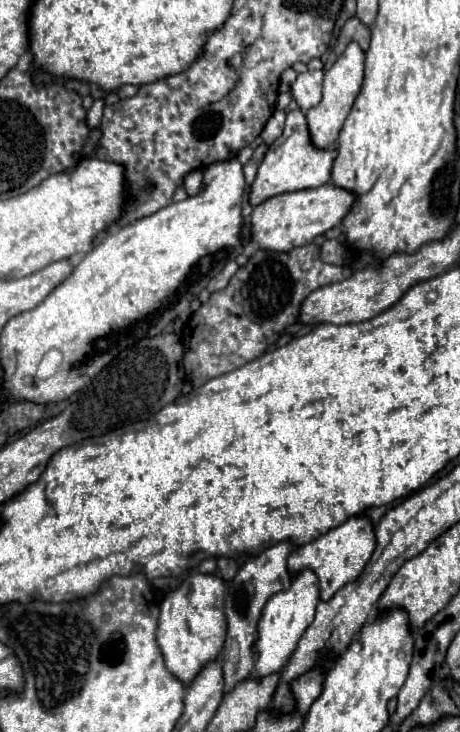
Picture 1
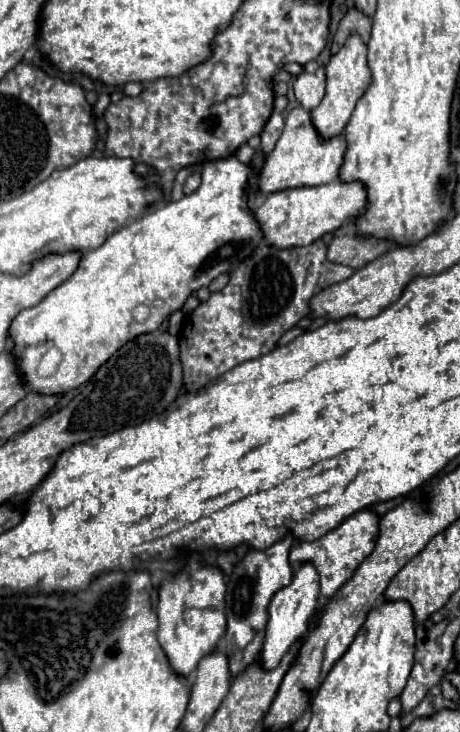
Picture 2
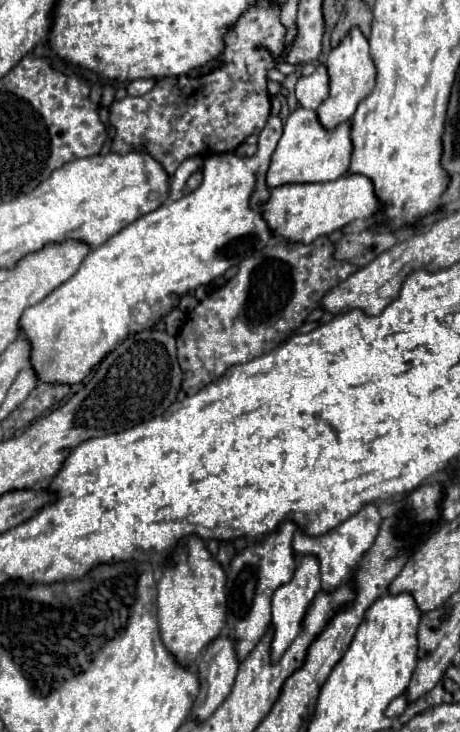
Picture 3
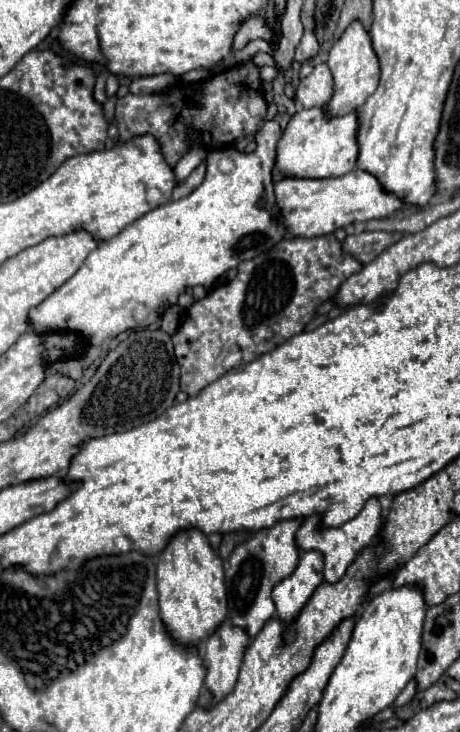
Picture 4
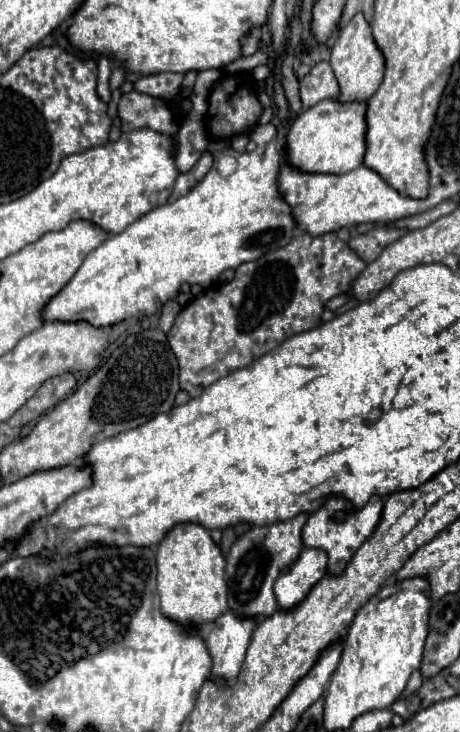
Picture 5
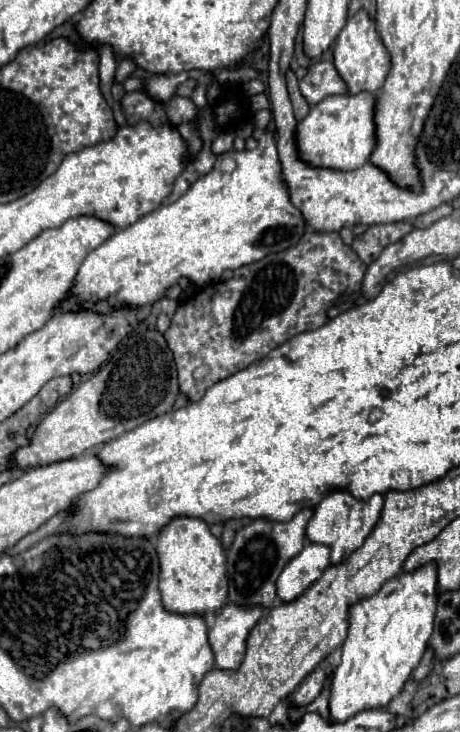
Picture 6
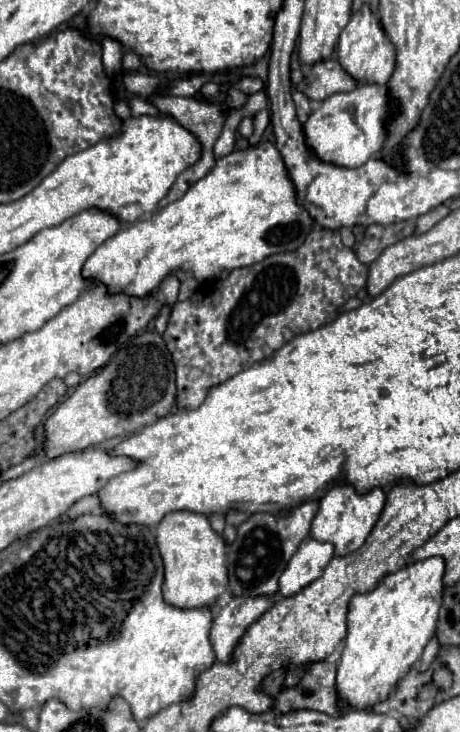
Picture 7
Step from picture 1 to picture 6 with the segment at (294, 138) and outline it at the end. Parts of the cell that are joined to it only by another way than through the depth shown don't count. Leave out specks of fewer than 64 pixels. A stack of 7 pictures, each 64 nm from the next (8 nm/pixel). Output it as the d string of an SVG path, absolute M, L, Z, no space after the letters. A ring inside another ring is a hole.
M340 94L328 96L318 102L308 116L298 122L298 150L300 158L312 166L334 168L334 170L356 170L366 164L376 148L376 94Z

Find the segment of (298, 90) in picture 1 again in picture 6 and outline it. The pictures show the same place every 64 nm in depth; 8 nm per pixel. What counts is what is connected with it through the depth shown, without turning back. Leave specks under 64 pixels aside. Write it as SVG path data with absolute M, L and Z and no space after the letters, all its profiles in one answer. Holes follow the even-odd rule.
M318 60L300 80L300 92L308 100L308 104L318 104L326 96L346 94L348 84L344 84L342 76L336 72L330 60Z

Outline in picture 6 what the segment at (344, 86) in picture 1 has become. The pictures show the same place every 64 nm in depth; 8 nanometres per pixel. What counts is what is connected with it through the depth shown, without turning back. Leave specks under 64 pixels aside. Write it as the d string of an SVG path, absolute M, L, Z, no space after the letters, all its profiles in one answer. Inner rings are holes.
M364 8L356 12L352 18L348 18L348 24L342 28L342 34L338 34L334 46L334 66L338 74L346 80L350 94L362 90L376 92L384 86L384 80L390 72L390 52L384 48L384 42L376 32L376 24L368 16L368 12L364 12Z

